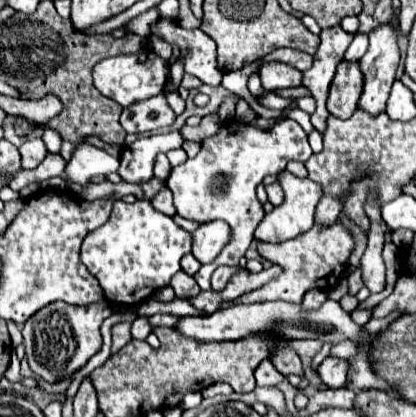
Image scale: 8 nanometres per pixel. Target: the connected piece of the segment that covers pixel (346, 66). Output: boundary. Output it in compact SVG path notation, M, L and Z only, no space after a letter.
M341 60L329 88L327 110L337 118L351 118L351 114L357 110L361 94L363 94L363 72L359 68L359 62Z

